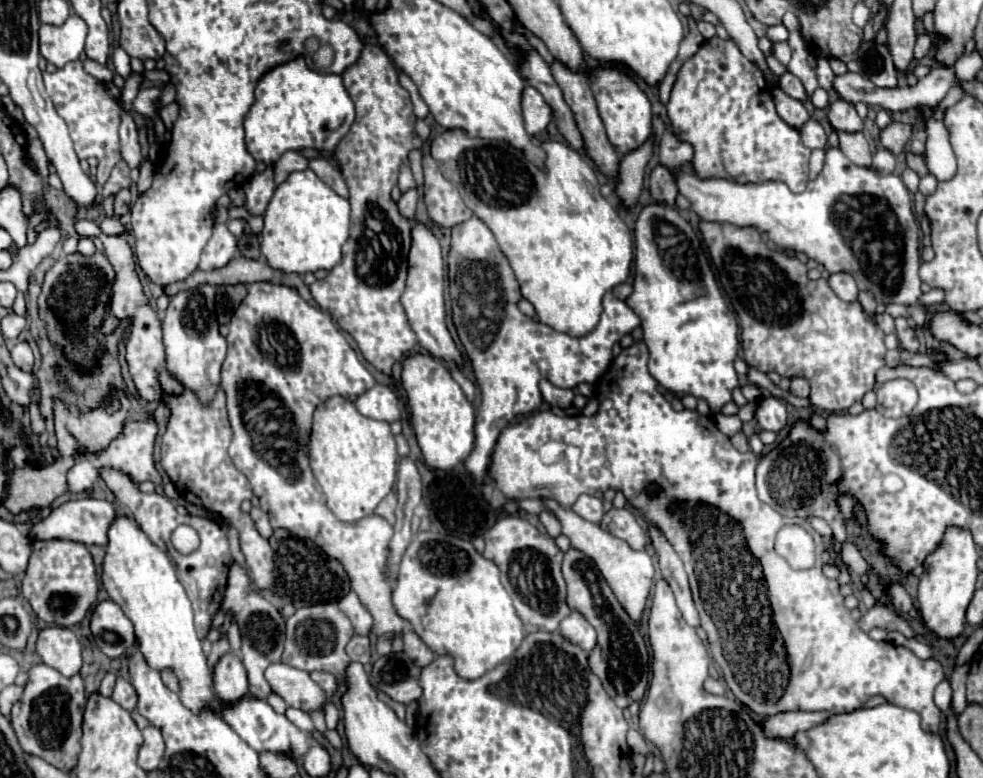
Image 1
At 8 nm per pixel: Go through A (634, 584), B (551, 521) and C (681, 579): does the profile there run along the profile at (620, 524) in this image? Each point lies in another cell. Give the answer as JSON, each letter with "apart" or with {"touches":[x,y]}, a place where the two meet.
{"A":{"touches":[620,539]},"B":"apart","C":{"touches":[647,538]}}

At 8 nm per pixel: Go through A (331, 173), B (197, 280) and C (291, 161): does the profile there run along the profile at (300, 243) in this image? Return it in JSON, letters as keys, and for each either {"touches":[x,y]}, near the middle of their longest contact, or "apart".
{"A":{"touches":[327,184]},"B":{"touches":[278,269]},"C":{"touches":[291,173]}}

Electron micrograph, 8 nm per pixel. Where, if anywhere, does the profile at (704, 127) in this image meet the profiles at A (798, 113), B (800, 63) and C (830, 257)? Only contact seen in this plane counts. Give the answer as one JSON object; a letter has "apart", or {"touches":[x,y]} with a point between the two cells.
{"A":{"touches":[777,112]},"B":"apart","C":{"touches":[751,181]}}

